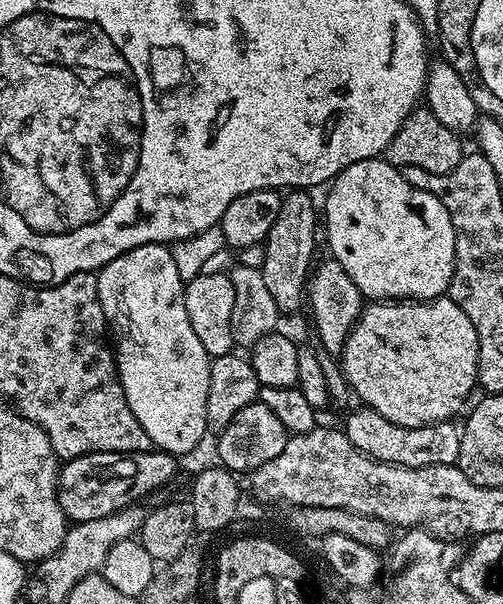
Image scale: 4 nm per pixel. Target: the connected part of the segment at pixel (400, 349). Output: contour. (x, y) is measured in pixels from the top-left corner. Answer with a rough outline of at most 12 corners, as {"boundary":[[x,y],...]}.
{"boundary":[[448,295],[369,302],[339,354],[399,426],[454,419],[479,338]]}

